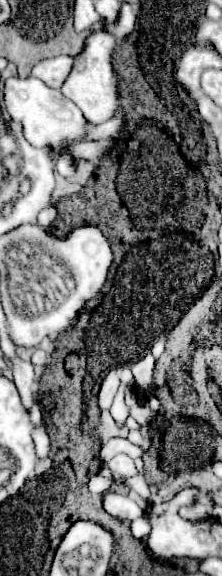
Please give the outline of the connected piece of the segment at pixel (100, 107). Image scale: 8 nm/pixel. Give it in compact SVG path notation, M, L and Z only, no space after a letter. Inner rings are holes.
M103 27L97 31L91 31L85 39L83 51L75 57L75 65L63 83L61 91L65 97L69 97L85 115L85 119L91 125L99 125L113 117L119 109L119 79L111 63L111 53L115 47L115 37Z

